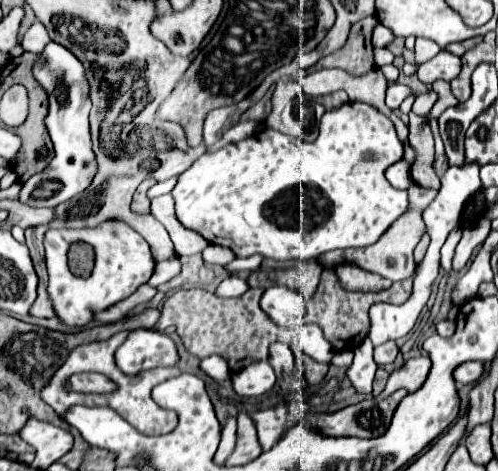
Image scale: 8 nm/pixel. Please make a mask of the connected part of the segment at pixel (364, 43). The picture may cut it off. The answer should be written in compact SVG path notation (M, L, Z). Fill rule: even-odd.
M368 16L358 24L354 24L346 46L318 60L308 72L322 70L322 68L342 68L354 76L360 76L360 74L366 74L368 70L374 70L374 48L370 38L376 24L378 24L376 16Z

